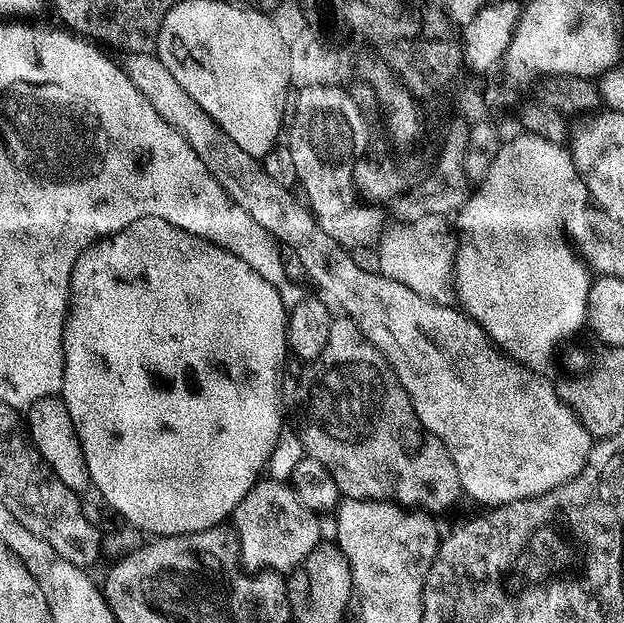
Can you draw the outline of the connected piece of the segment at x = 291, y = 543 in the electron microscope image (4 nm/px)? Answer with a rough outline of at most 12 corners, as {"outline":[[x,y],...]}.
{"outline":[[258,481],[231,514],[249,571],[288,574],[322,544],[292,484]]}

